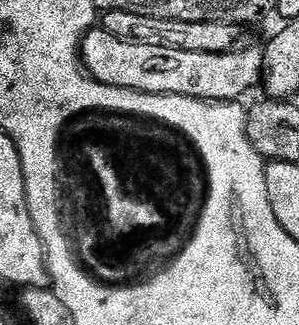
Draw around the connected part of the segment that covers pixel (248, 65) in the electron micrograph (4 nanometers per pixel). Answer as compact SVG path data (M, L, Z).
M91 28L83 37L80 47L80 62L87 74L100 84L115 86L121 90L139 90L141 94L183 94L185 98L198 98L201 102L237 102L262 80L263 47L239 45L223 54L188 52L171 46L153 46L139 42L125 42L112 32Z

